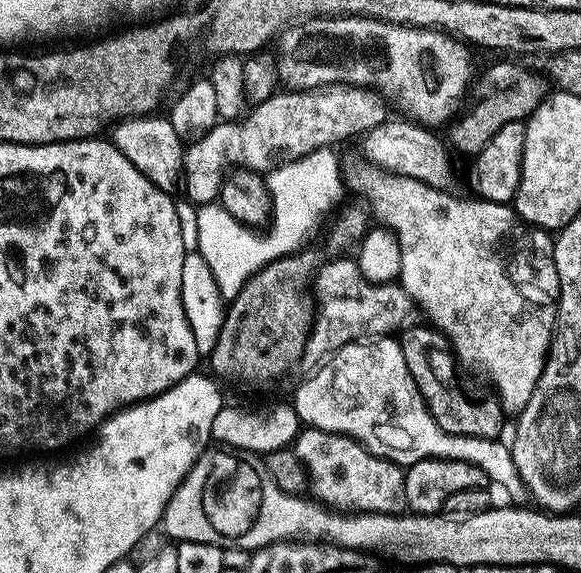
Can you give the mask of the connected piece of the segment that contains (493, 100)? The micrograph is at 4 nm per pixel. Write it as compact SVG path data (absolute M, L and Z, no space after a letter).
M503 58L500 64L495 64L492 68L487 68L481 75L474 81L473 96L475 92L475 101L471 104L471 109L467 113L464 111L450 125L451 140L449 136L449 144L452 149L461 152L471 152L470 154L478 154L488 142L493 138L493 134L497 134L497 130L501 130L501 126L506 126L508 122L517 122L518 120L526 121L527 117L533 114L533 110L537 110L537 106L541 106L543 99L549 95L549 84L542 76L538 76L531 68L526 68L523 64L514 64L514 59Z

